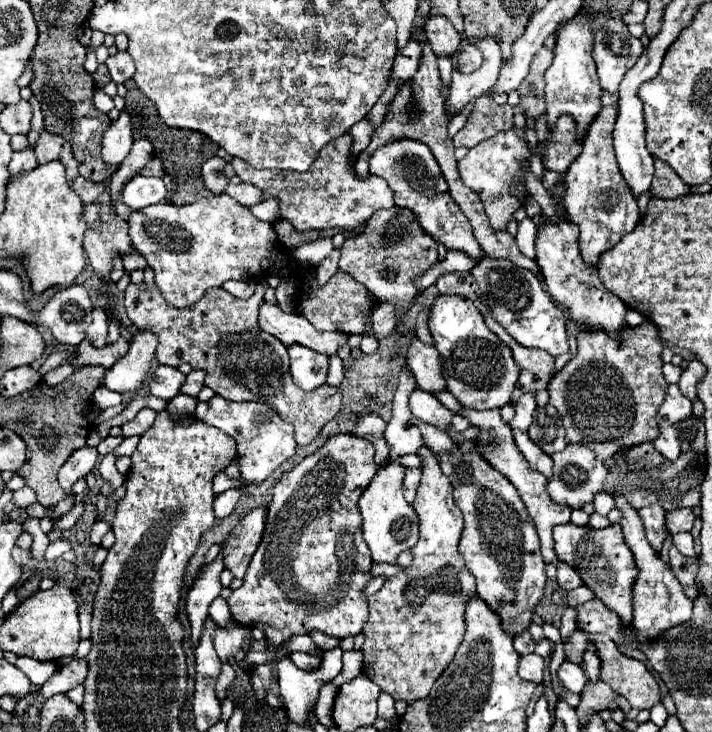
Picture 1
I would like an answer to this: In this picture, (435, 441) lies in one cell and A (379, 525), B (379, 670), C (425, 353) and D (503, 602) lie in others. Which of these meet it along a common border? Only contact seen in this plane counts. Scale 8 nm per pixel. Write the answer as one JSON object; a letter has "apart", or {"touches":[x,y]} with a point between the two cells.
{"A":"apart","B":{"touches":[429,448]},"C":"apart","D":{"touches":[446,451]}}

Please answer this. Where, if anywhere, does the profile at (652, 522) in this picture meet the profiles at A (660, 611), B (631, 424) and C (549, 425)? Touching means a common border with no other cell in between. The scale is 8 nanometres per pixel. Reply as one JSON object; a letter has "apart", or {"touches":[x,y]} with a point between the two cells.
{"A":{"touches":[645,533]},"B":"apart","C":"apart"}

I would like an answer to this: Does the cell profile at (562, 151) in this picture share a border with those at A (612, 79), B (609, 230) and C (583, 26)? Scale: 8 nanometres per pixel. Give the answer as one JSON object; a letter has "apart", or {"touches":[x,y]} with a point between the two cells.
{"A":"apart","B":{"touches":[578,156]},"C":{"touches":[571,118]}}

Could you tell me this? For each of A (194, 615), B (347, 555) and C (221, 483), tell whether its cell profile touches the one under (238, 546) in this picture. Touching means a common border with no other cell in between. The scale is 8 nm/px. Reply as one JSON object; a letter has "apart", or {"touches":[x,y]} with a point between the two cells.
{"A":{"touches":[222,560]},"B":{"touches":[258,544]},"C":"apart"}

